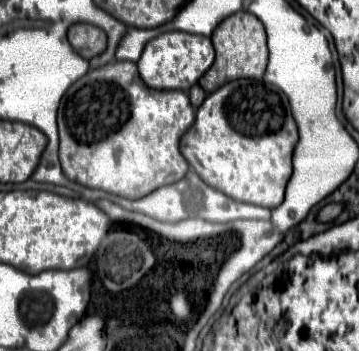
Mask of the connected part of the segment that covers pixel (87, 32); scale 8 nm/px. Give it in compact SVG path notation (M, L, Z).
M77 23L69 29L69 43L81 57L93 59L107 49L107 33L95 25Z

